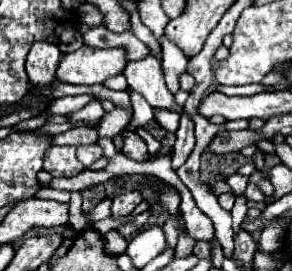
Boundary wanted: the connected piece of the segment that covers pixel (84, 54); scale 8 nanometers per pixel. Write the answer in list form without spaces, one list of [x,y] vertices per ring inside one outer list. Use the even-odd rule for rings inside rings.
[[[82,45],[78,51],[68,53],[60,59],[56,77],[72,85],[94,85],[120,75],[128,65],[128,51],[124,47],[96,49]]]

